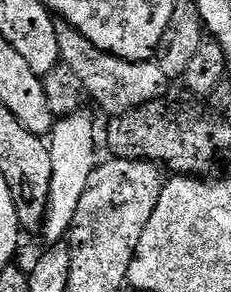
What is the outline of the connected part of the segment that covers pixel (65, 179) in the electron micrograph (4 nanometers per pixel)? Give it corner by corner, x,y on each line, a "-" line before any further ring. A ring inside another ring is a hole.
75,111
69,117
55,120
53,129
48,134
48,144
52,155
52,187
48,191
48,207
46,218
42,224
41,236
47,237
47,242
58,243
69,234
72,219
76,217
76,207
80,207
80,198
84,195
84,187
88,187
88,179
92,179
92,171
96,164
94,158
94,121
83,111

